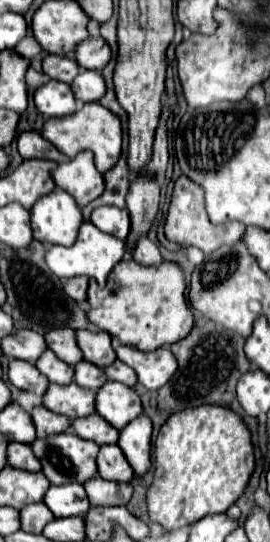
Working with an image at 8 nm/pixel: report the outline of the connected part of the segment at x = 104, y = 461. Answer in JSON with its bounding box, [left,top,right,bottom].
[98,444,134,482]

